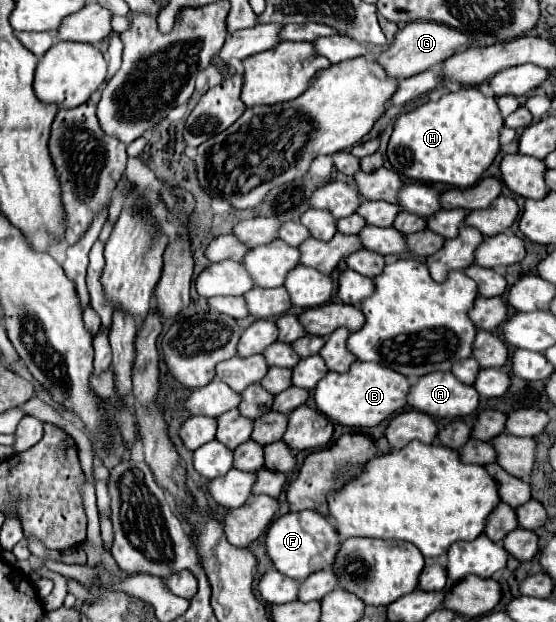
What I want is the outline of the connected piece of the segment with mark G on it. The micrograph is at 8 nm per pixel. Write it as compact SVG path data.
M415 21L415 23L409 23L405 29L401 29L395 35L393 43L383 53L379 53L377 61L387 71L389 77L407 79L407 77L413 77L413 75L417 75L421 71L427 71L427 69L439 65L455 49L467 47L469 41L471 41L469 35L463 35L463 33L459 33L455 29L449 29L449 27L443 27L439 23L423 23L423 21L417 23Z

